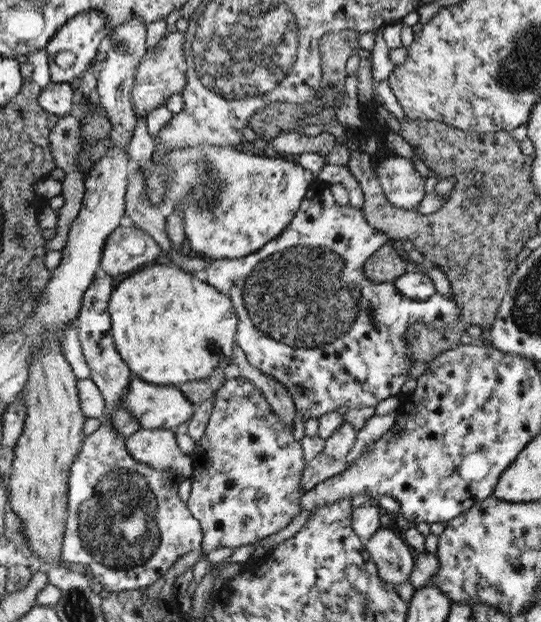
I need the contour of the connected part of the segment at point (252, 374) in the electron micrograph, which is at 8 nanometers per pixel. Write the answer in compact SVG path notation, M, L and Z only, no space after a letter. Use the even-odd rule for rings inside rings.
M236 340L233 343L231 358L237 375L258 386L266 396L266 400L270 402L274 412L285 422L285 425L292 427L296 416L296 407L288 389L285 389L270 375L249 364L246 357L245 352L237 345Z

